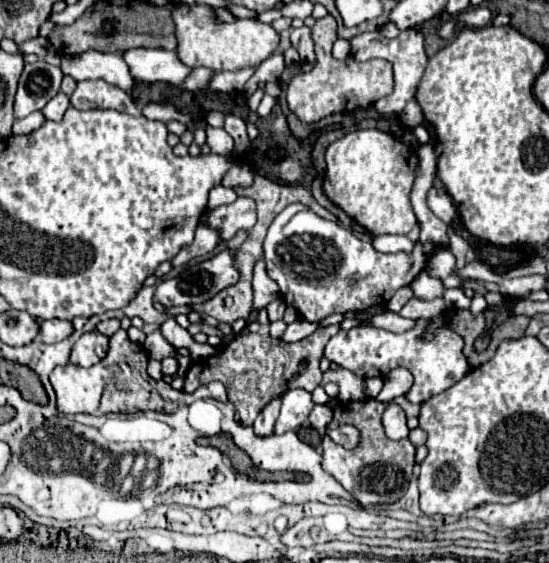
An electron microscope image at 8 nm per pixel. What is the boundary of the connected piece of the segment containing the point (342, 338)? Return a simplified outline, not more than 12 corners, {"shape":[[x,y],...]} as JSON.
{"shape":[[425,320],[393,334],[339,330],[325,358],[359,378],[413,374],[405,398],[423,404],[467,372],[463,338]]}

